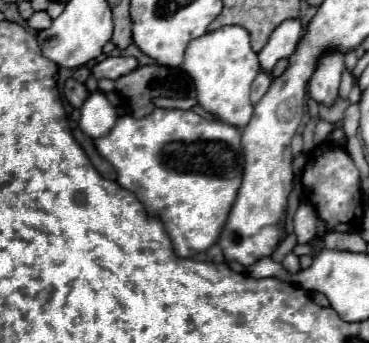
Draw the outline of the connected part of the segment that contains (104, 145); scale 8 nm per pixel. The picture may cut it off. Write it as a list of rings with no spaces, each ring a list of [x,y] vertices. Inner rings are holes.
[[[155,108],[145,118],[121,116],[113,130],[95,140],[97,152],[111,162],[117,172],[117,184],[137,194],[147,214],[159,218],[175,244],[175,254],[191,258],[217,242],[227,214],[237,198],[243,176],[243,148],[241,132],[219,120],[205,120],[193,110]]]

